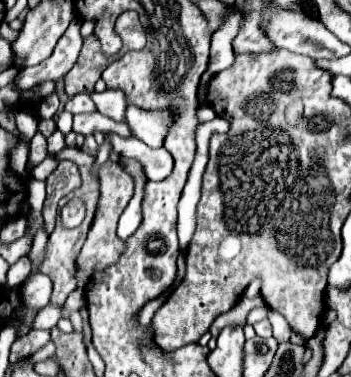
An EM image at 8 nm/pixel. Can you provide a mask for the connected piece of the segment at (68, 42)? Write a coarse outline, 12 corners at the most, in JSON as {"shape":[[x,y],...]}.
{"shape":[[75,16],[53,54],[17,74],[19,90],[59,80],[81,52]]}

